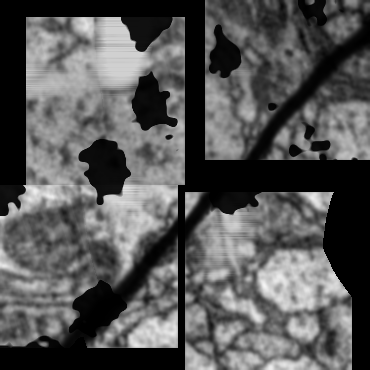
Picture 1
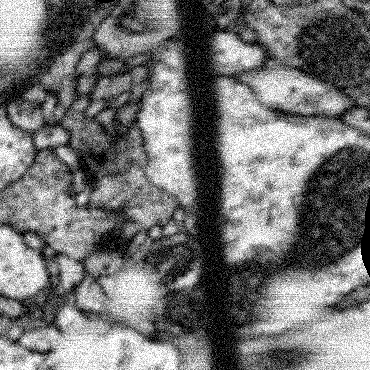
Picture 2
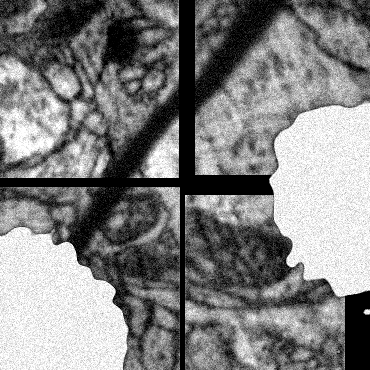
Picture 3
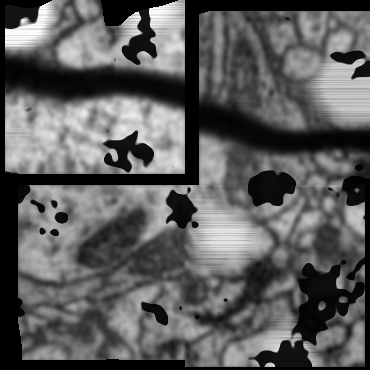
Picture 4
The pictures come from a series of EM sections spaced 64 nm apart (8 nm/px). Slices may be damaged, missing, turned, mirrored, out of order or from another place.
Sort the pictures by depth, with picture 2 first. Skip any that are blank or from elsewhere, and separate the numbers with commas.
2, 3, 1, 4

